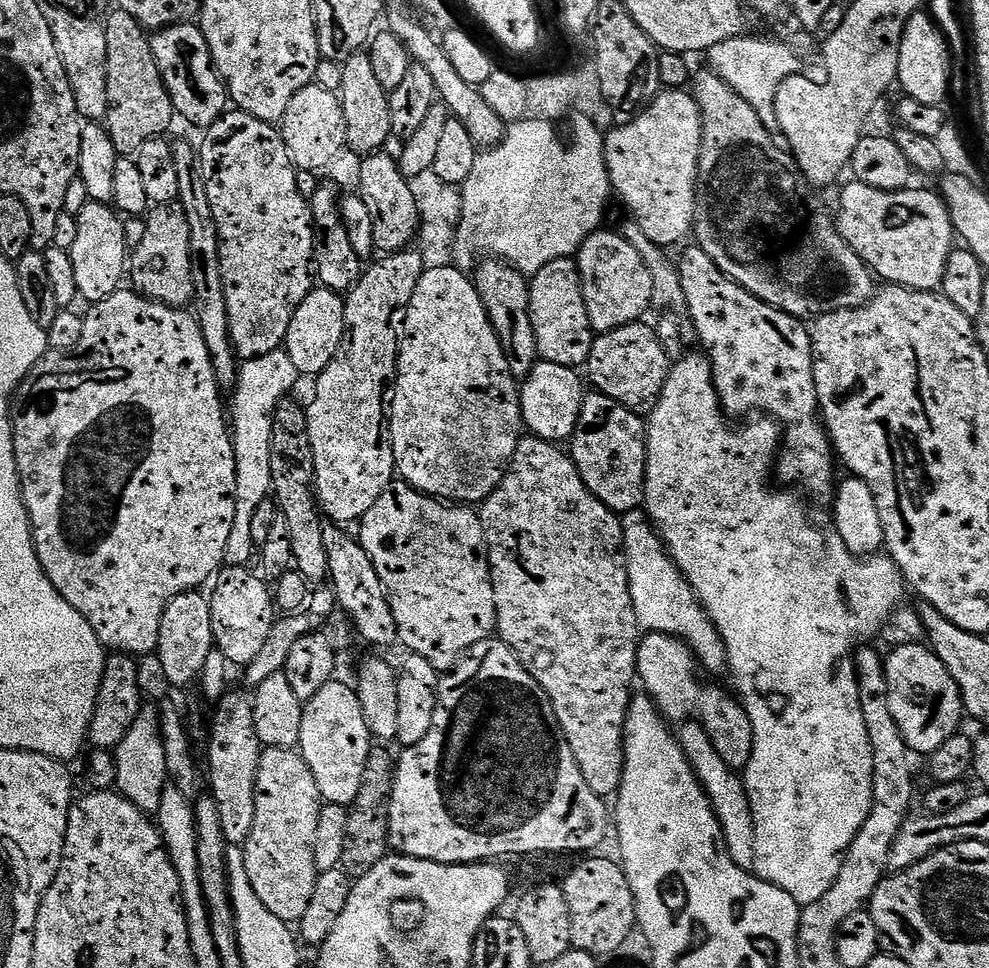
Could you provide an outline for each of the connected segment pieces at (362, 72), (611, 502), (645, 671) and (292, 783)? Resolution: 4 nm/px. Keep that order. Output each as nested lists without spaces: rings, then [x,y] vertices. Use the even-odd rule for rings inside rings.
[[[356,50],[343,61],[340,72],[340,105],[344,111],[343,135],[357,154],[372,153],[385,147],[388,135],[393,135],[392,112],[389,108],[389,93],[378,84],[367,51]]]
[[[595,390],[589,391],[580,407],[576,433],[570,441],[570,455],[576,469],[582,474],[582,482],[603,504],[617,514],[637,511],[644,502],[644,463],[648,461],[646,447],[646,424],[633,409],[619,404],[614,398]]]
[[[664,632],[647,633],[636,646],[636,674],[639,683],[644,683],[647,695],[665,717],[671,719],[685,709],[696,709],[712,732],[714,750],[722,754],[724,761],[737,770],[749,767],[752,758],[752,723],[743,703],[731,691],[707,688],[696,677],[698,661],[688,645],[676,636]]]
[[[264,748],[256,767],[254,820],[242,845],[246,862],[246,878],[254,886],[254,894],[262,898],[262,906],[279,920],[298,922],[310,906],[317,870],[312,844],[318,830],[318,814],[322,807],[314,774],[291,748]]]

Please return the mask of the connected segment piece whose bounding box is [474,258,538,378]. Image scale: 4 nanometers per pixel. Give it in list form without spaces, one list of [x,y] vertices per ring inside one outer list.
[[[499,258],[485,259],[485,264],[480,269],[475,269],[474,283],[478,294],[484,303],[486,314],[498,334],[498,342],[504,346],[506,362],[510,366],[513,376],[523,378],[529,376],[532,367],[538,363],[534,326],[528,316],[528,290],[529,281],[523,272],[510,264],[505,264]]]

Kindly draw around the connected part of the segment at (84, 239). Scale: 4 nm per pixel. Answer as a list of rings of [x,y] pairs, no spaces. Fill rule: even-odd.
[[[87,202],[75,218],[78,232],[74,234],[74,246],[70,249],[70,255],[77,290],[81,297],[91,302],[104,300],[121,287],[120,279],[126,276],[125,221],[109,205],[95,202]]]

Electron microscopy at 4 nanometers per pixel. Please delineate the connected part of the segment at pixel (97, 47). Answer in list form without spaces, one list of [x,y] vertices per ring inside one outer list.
[[[48,8],[44,17],[50,28],[54,46],[58,50],[58,58],[66,70],[66,78],[70,82],[70,90],[74,94],[77,113],[81,117],[88,116],[84,118],[89,121],[99,121],[107,111],[104,70],[106,34],[104,28],[92,28],[92,24],[84,24],[84,20],[76,20],[76,16],[71,16],[67,10],[52,12],[52,8]]]

